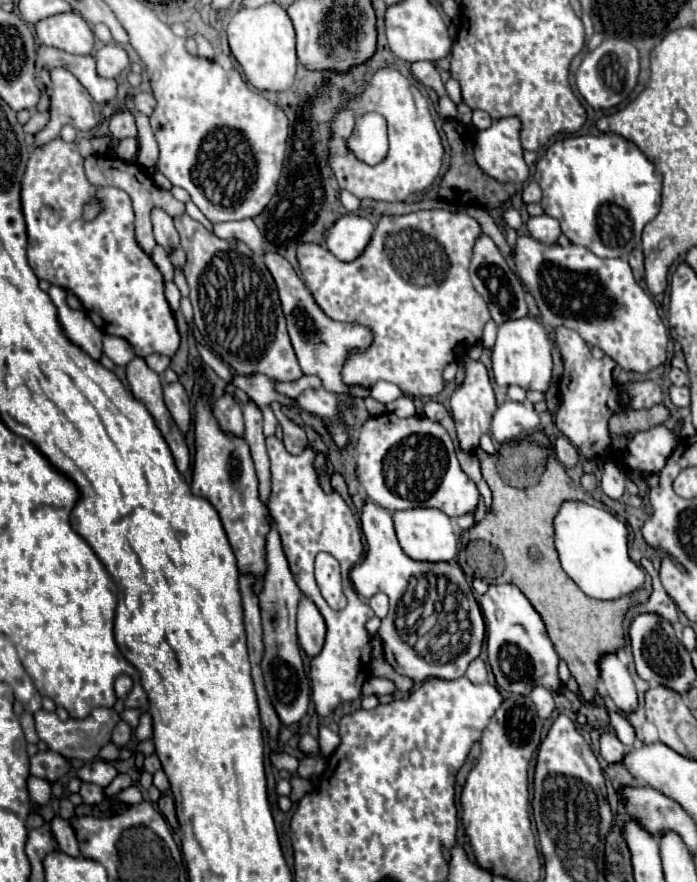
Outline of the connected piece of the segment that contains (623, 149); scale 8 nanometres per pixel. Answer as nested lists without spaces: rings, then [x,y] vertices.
[[[618,134],[570,136],[554,142],[538,160],[534,178],[544,192],[542,208],[560,222],[562,234],[600,258],[628,258],[640,246],[644,226],[660,210],[660,172],[634,142]]]

